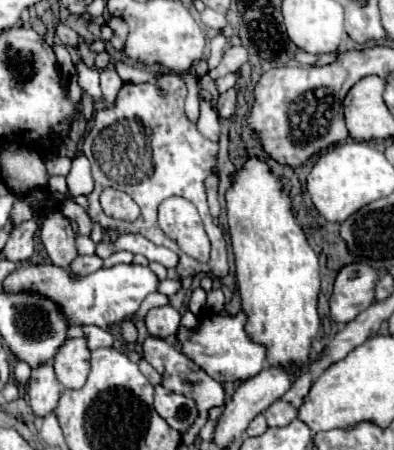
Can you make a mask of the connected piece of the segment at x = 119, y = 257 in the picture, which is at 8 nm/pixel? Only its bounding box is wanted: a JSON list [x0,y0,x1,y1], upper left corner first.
[102,251,132,267]

